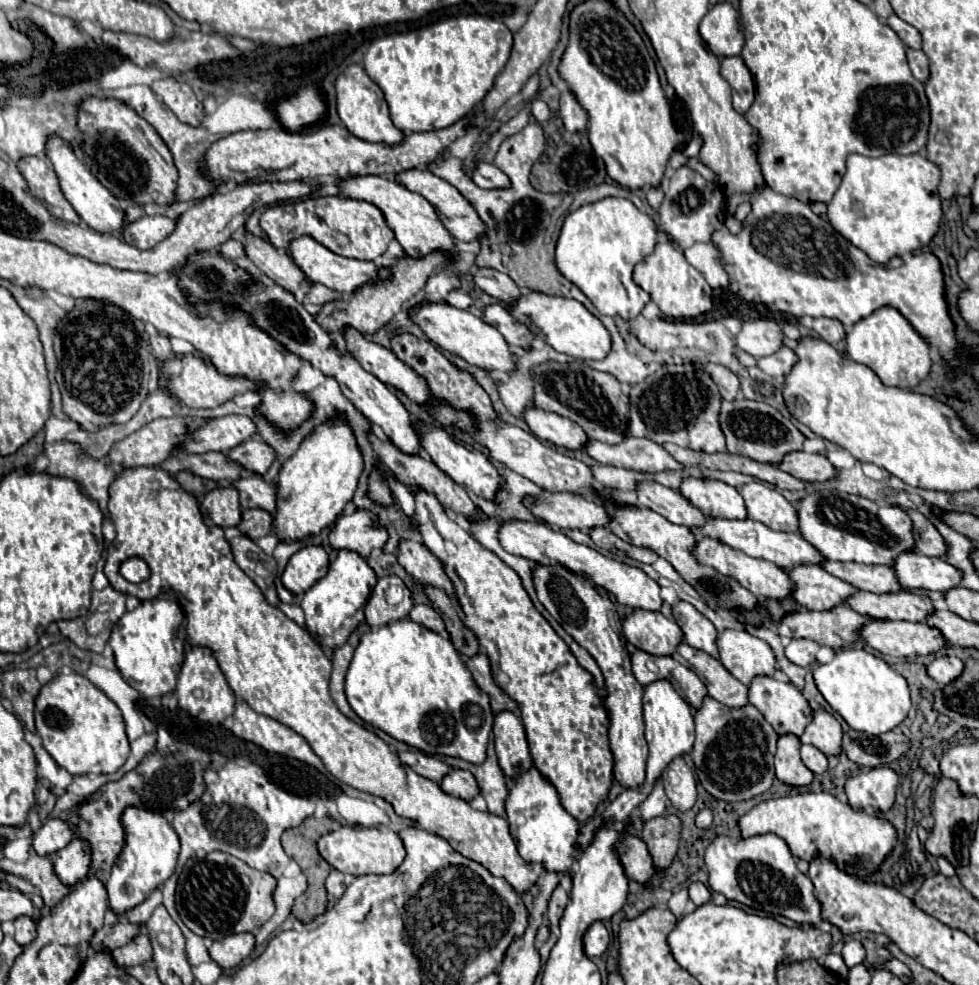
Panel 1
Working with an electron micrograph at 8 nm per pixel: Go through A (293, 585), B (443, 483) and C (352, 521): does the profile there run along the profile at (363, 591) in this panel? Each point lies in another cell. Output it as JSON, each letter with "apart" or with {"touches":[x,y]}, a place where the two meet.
{"A":{"touches":[319,578]},"B":"apart","C":{"touches":[351,551]}}

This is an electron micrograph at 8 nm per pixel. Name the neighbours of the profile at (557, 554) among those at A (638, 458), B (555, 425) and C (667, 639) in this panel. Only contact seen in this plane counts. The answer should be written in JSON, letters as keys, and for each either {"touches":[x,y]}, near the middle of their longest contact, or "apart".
{"A":"apart","B":"apart","C":{"touches":[646,609]}}

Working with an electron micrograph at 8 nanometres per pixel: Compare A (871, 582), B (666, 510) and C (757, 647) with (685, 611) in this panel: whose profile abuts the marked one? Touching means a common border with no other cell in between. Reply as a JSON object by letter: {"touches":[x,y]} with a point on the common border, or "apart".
{"A":"apart","B":"apart","C":{"touches":[716,645]}}

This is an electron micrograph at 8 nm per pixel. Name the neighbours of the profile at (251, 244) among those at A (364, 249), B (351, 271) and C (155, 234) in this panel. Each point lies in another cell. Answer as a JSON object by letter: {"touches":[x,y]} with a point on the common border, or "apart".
{"A":{"touches":[272,243]},"B":{"touches":[296,265]},"C":"apart"}

